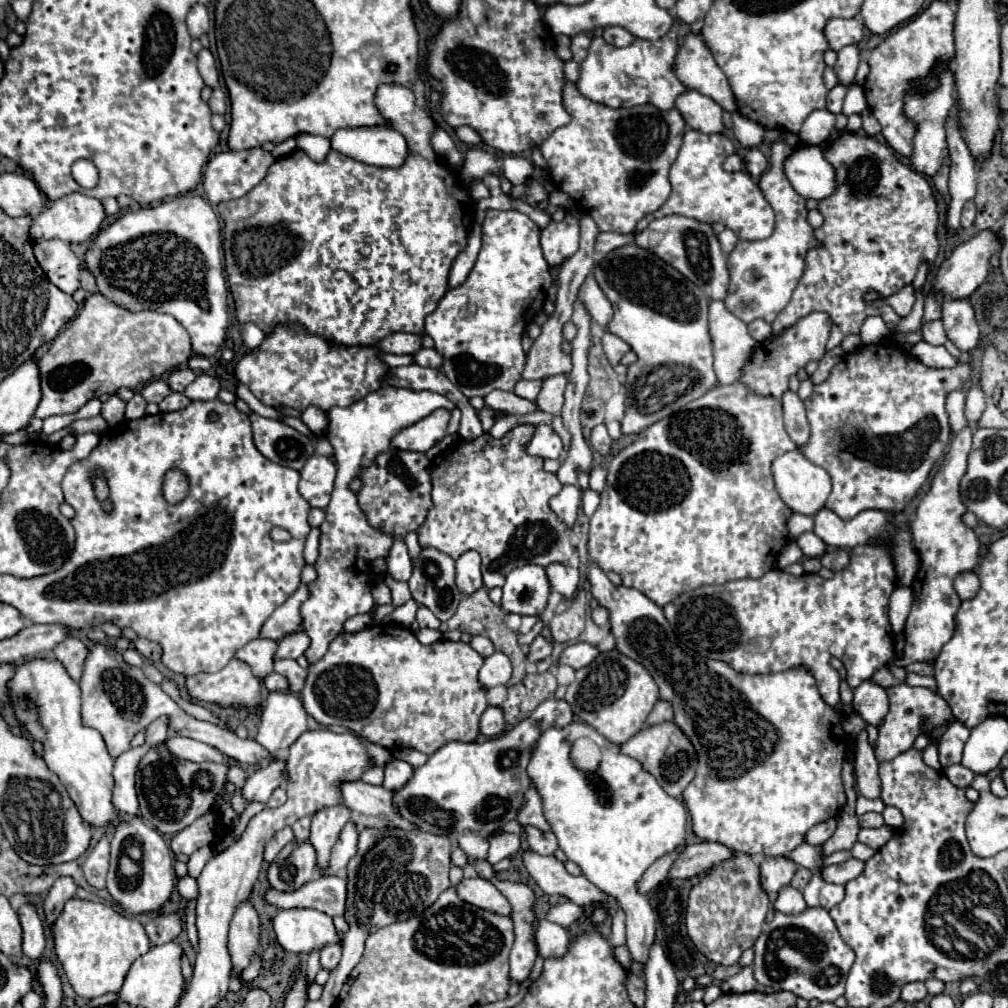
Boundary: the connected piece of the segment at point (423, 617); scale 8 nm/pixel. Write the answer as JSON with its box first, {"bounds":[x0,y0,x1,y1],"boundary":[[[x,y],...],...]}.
{"bounds":[416,606,440,628],"boundary":[[[418,606],[416,620],[418,620],[420,628],[438,628],[440,626],[440,620],[426,606]]]}

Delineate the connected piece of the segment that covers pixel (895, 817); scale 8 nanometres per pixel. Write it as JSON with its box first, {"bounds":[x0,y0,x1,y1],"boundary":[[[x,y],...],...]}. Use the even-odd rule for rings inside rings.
{"bounds":[882,806,902,828],"boundary":[[[888,806],[882,816],[884,816],[884,820],[886,820],[888,826],[892,826],[892,828],[900,828],[902,826],[902,812],[898,808]]]}

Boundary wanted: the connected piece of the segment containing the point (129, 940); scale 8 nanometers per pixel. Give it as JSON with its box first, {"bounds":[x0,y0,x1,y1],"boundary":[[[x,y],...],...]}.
{"bounds":[52,898,150,1000],"boundary":[[[70,898],[64,904],[64,910],[52,922],[52,938],[54,952],[68,976],[68,982],[78,996],[88,1000],[118,992],[134,960],[150,950],[144,926],[136,918],[128,918],[106,904],[80,898]]]}

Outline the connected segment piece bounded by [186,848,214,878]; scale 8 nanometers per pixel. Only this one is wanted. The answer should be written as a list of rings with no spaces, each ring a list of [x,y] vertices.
[[[200,848],[200,850],[196,850],[190,858],[188,858],[188,876],[192,876],[192,878],[198,878],[200,876],[200,872],[202,872],[202,868],[206,866],[206,862],[210,860],[214,856],[214,850],[212,848]]]

